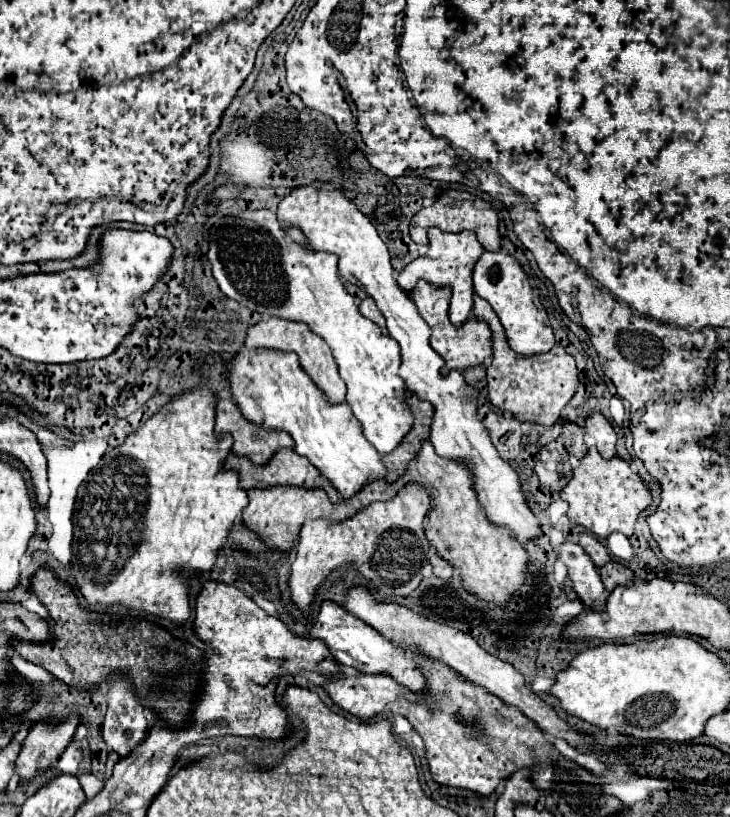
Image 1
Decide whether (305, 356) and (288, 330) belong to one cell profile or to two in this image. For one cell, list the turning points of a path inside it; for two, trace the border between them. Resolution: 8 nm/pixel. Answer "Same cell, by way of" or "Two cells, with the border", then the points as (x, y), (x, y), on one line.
Same cell, by way of (295, 343)

